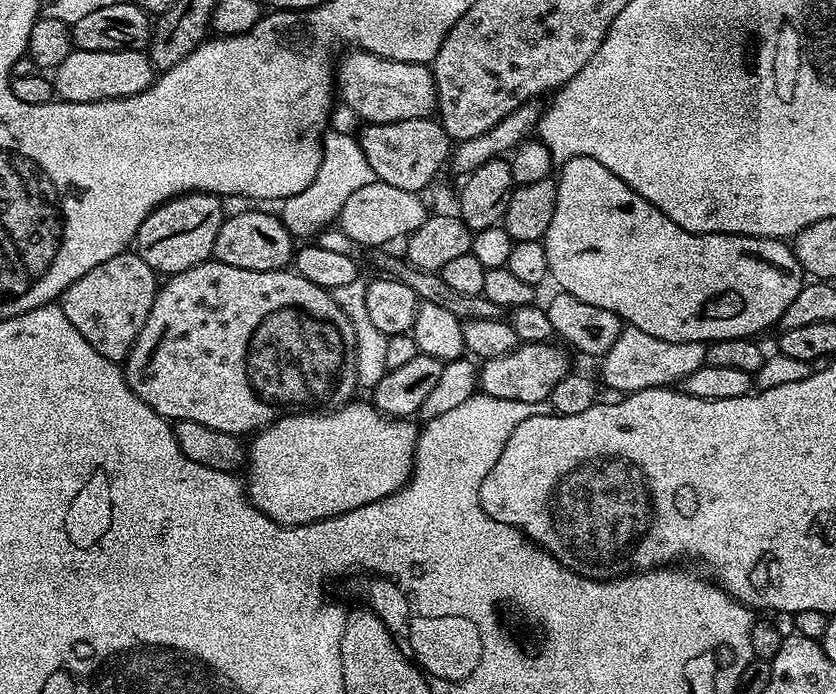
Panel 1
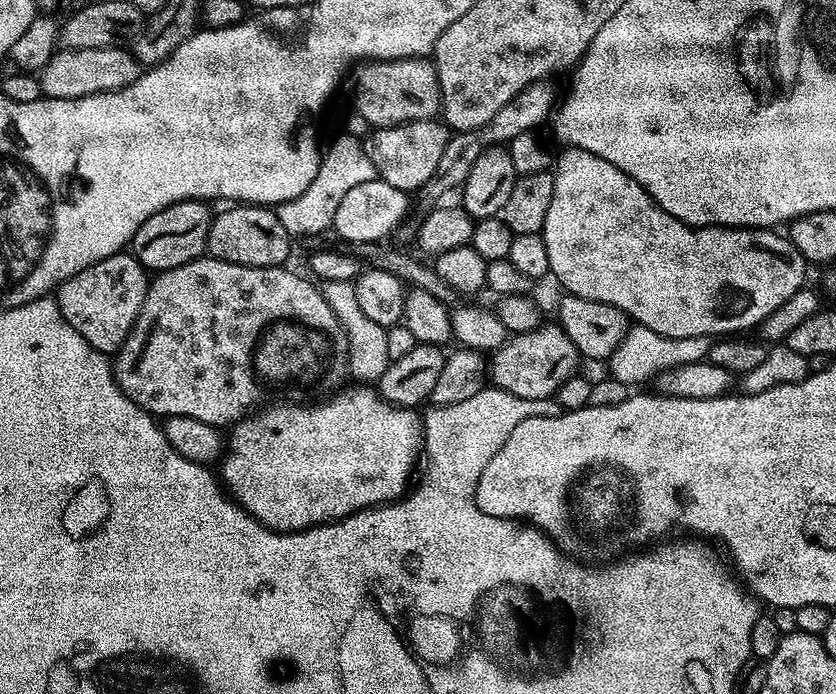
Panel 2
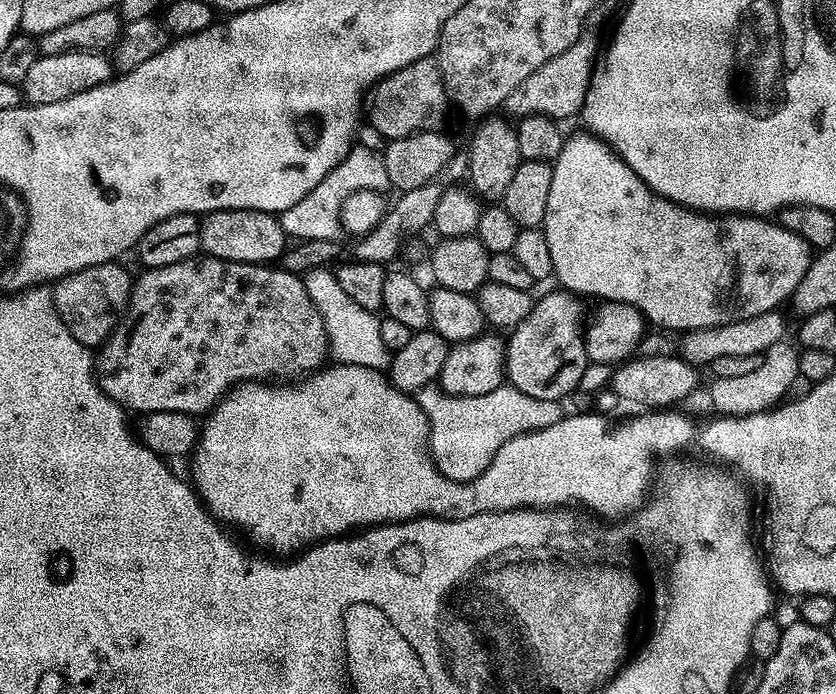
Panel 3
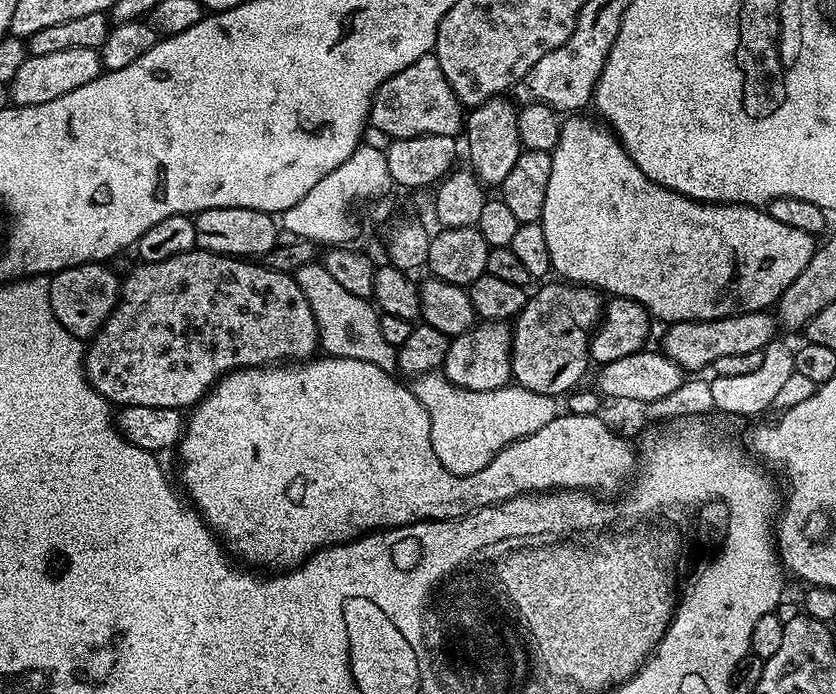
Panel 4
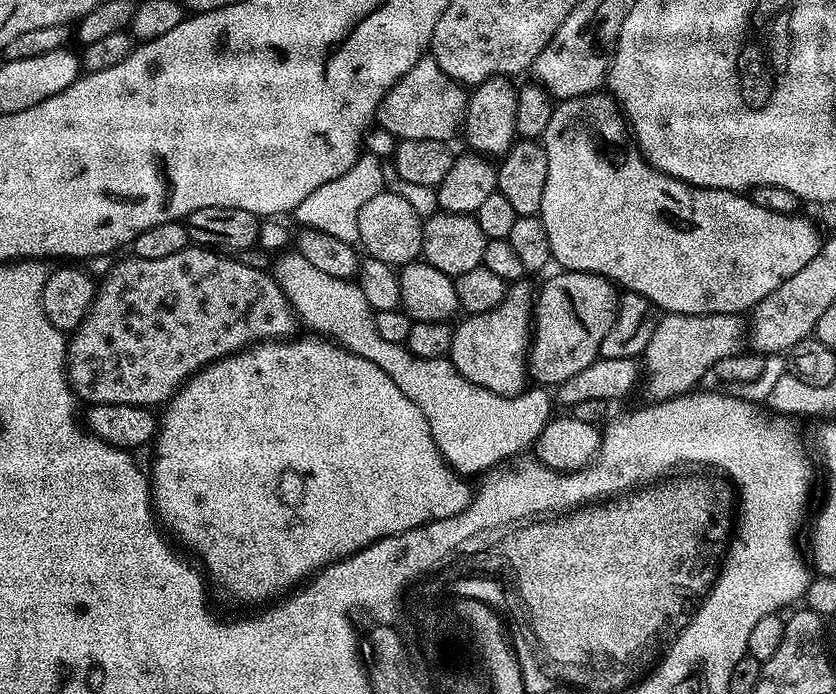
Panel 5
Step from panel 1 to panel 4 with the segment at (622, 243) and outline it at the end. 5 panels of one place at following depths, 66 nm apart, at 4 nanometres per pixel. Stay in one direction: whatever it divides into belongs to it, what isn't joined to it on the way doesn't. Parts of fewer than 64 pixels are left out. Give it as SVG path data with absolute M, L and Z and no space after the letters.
M572 114L561 123L560 137L556 148L552 151L550 166L550 186L546 186L546 206L542 210L539 224L546 230L546 246L550 246L550 262L552 272L561 281L583 284L586 288L595 288L609 297L625 296L638 302L648 312L649 317L665 320L671 326L678 322L691 320L721 320L727 316L737 316L747 312L763 312L771 309L780 295L806 270L806 262L816 253L818 244L813 236L802 230L794 230L794 226L786 226L770 218L770 214L760 206L751 204L705 204L703 200L692 200L677 192L656 184L630 158L624 145L607 127L601 126L595 119L587 120L584 114Z

